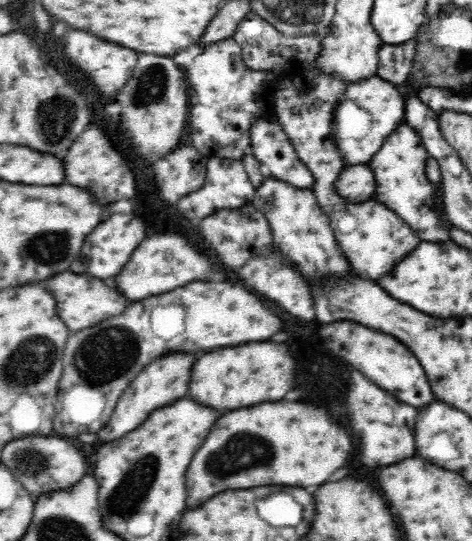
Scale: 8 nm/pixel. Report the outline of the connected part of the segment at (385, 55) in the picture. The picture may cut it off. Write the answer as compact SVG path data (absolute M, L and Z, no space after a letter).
M412 38L400 45L384 43L379 53L377 74L402 88L400 84L408 78L416 54L415 40Z

